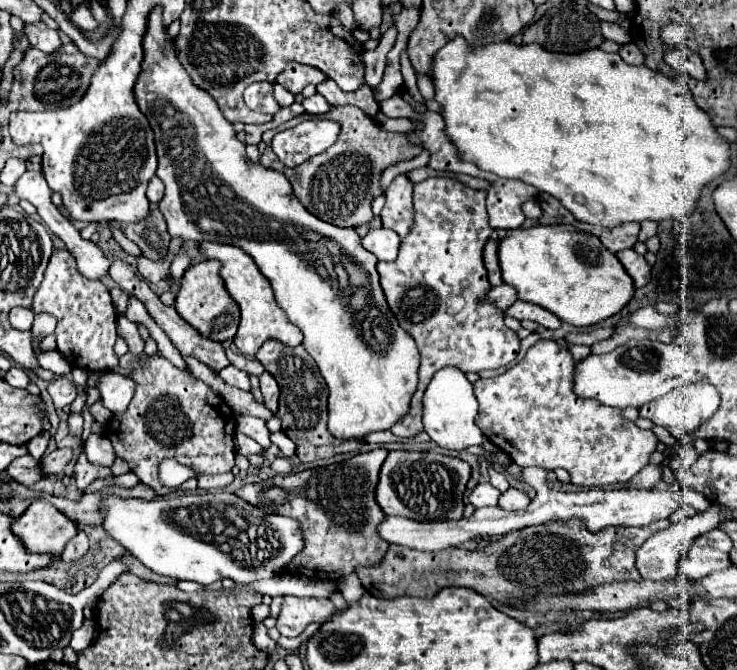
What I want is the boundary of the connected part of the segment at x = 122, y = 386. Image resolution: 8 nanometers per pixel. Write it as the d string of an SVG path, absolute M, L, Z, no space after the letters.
M104 373L96 383L104 407L108 407L112 413L124 413L128 409L128 403L134 393L134 379L120 373Z

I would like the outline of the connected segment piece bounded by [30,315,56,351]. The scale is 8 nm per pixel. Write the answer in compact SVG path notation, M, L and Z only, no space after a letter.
M40 315L40 317L36 317L36 321L34 321L34 325L32 325L32 345L34 345L34 351L38 351L40 347L40 341L38 339L42 339L42 337L46 337L46 335L50 335L52 331L54 331L54 327L56 327L56 319L52 317L52 315Z

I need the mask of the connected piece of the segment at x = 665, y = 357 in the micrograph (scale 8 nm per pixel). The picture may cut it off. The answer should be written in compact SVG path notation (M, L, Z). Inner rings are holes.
M630 339L604 355L588 355L576 365L574 393L578 397L596 399L604 405L624 409L628 405L642 407L676 387L688 385L698 375L698 361L680 345L650 339Z

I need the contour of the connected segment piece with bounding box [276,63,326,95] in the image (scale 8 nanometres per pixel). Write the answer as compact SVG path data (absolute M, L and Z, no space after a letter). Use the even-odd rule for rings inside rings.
M286 63L286 69L278 75L278 83L284 85L288 91L302 93L302 89L310 83L318 85L326 79L326 75L320 69L314 69L310 65L300 65L300 63Z

